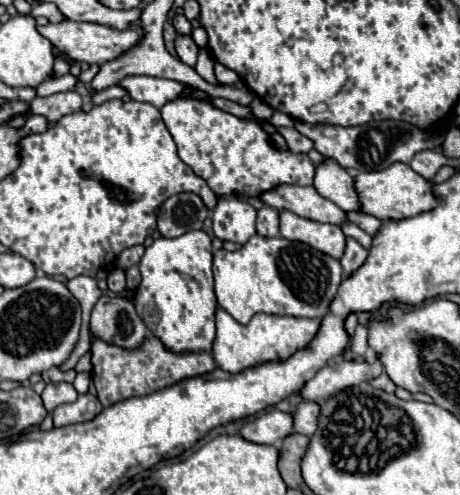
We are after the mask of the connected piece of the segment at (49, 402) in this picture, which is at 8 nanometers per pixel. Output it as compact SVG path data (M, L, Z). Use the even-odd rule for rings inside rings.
M54 382L54 384L46 384L44 392L42 392L42 402L46 406L48 412L52 412L56 406L60 404L68 404L68 402L76 402L78 392L74 390L72 384L68 382Z

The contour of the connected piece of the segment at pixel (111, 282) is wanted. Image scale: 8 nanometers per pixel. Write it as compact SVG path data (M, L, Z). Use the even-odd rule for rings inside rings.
M116 268L116 270L112 270L112 272L108 274L108 288L110 288L110 292L114 292L114 294L118 294L118 292L122 292L122 290L126 288L124 270Z

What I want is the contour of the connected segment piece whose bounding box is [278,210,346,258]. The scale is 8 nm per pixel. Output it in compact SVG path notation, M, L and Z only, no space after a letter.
M282 210L278 212L280 218L280 236L286 240L298 240L304 242L332 258L342 258L346 236L338 226L314 222L302 216L296 216L294 212Z

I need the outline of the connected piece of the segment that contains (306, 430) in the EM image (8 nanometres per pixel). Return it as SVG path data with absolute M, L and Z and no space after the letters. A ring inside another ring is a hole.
M300 402L294 412L294 432L312 436L316 432L316 424L320 418L320 406L316 402Z

